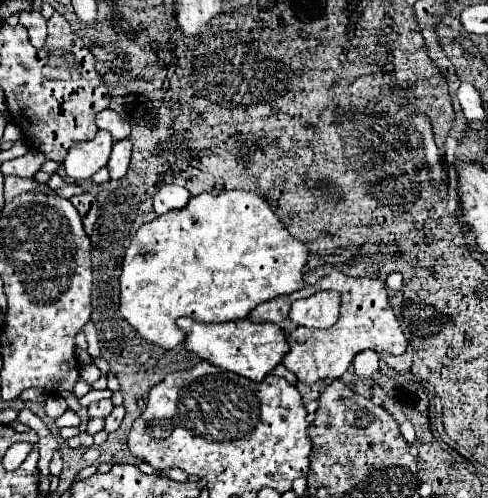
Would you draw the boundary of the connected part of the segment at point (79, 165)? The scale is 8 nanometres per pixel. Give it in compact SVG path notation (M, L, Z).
M99 130L91 142L75 144L63 162L67 176L75 180L91 178L99 168L107 166L111 148L113 148L113 138L105 130Z

